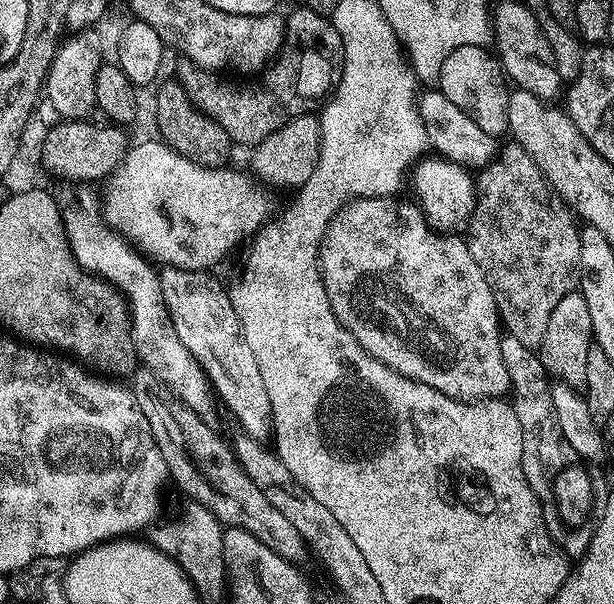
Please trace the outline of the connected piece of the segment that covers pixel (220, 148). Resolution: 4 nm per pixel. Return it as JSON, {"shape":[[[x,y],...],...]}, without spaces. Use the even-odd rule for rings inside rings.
{"shape":[[[178,81],[171,83],[160,82],[154,88],[155,91],[155,123],[159,126],[158,138],[167,146],[172,147],[181,157],[193,161],[202,167],[222,167],[228,162],[227,159],[233,150],[233,144],[229,133],[213,121],[213,117],[206,115],[185,93],[185,89]]]}

